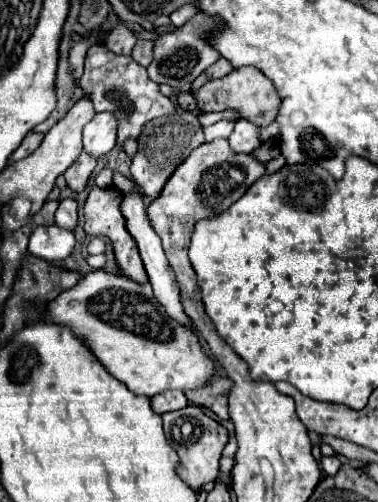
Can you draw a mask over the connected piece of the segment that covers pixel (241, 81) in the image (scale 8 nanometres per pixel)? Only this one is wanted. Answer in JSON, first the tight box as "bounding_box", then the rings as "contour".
{"bounding_box":[192,66,280,126],"contour":[[[254,66],[236,68],[236,70],[232,70],[224,78],[210,80],[210,82],[202,84],[198,90],[192,90],[192,94],[198,100],[198,108],[200,108],[202,114],[206,114],[206,112],[222,112],[222,110],[234,108],[240,114],[244,114],[244,118],[248,118],[256,126],[268,126],[268,124],[272,124],[274,118],[276,118],[276,108],[280,106],[280,98],[276,96],[274,86]]]}

